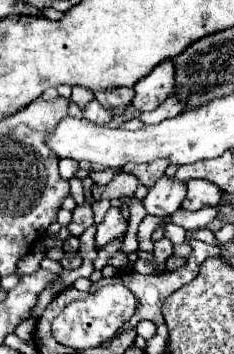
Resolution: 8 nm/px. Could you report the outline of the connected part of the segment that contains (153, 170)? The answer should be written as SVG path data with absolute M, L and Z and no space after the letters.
M154 160L152 164L136 164L136 166L126 166L122 168L126 174L134 174L140 184L152 188L158 178L162 178L164 170L168 168L168 160Z

